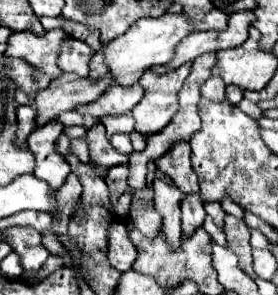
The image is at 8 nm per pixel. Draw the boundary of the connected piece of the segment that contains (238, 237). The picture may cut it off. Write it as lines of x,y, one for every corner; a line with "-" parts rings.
231,214
225,216
225,226
223,232
227,234
227,244
235,250
239,256
239,266
251,276
257,278
253,270
253,258
251,258
251,246
249,246
249,228
241,218
235,218

